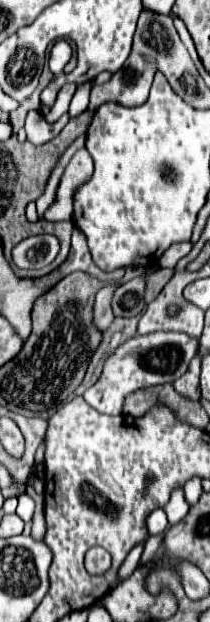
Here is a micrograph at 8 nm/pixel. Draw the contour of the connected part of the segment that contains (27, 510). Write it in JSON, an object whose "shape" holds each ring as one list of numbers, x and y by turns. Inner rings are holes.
{"shape":[[23,494,23,496,19,498,17,516,19,516,23,522,31,522,33,512,35,512,35,500,33,500,29,494]]}

